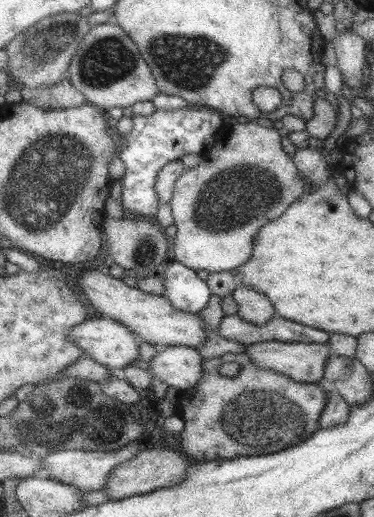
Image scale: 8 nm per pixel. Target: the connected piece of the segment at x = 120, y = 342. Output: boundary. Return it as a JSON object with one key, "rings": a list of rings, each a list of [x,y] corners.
{"rings":[[[88,317],[82,323],[72,326],[66,338],[74,342],[83,351],[84,356],[88,356],[100,366],[116,371],[131,366],[136,359],[139,359],[138,345],[141,340],[126,326],[108,317]]]}

